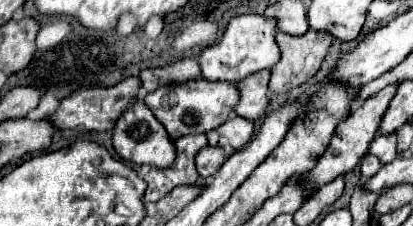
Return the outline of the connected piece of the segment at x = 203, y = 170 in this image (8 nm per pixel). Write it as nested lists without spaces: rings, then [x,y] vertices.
[[[204,147],[204,149],[200,149],[196,153],[196,159],[194,159],[196,161],[196,171],[204,179],[208,179],[220,169],[220,163],[224,163],[224,159],[226,159],[224,149],[220,149],[220,147]]]

